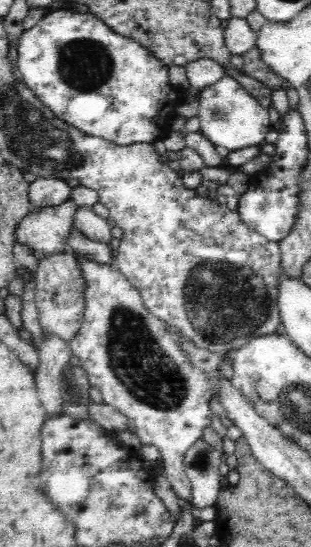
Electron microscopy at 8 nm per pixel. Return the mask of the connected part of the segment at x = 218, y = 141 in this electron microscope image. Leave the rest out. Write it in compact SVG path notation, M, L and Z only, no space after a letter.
M228 75L201 91L197 117L200 121L198 132L206 136L212 144L224 146L230 151L258 147L272 130L267 108L246 92L235 78Z

